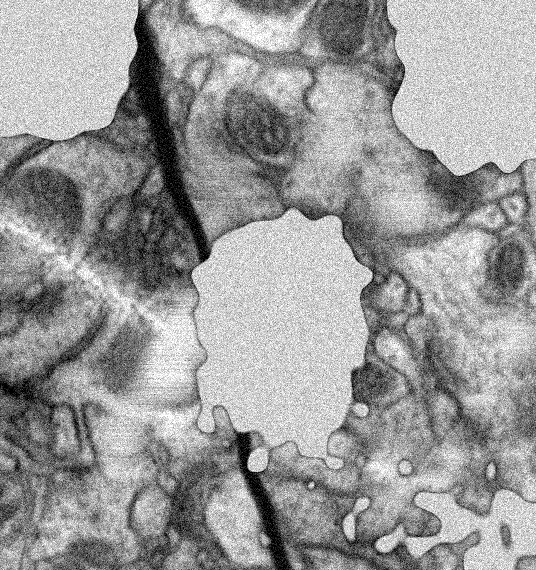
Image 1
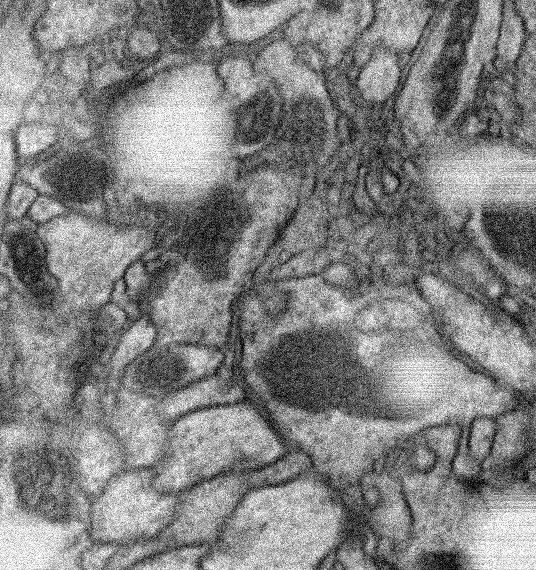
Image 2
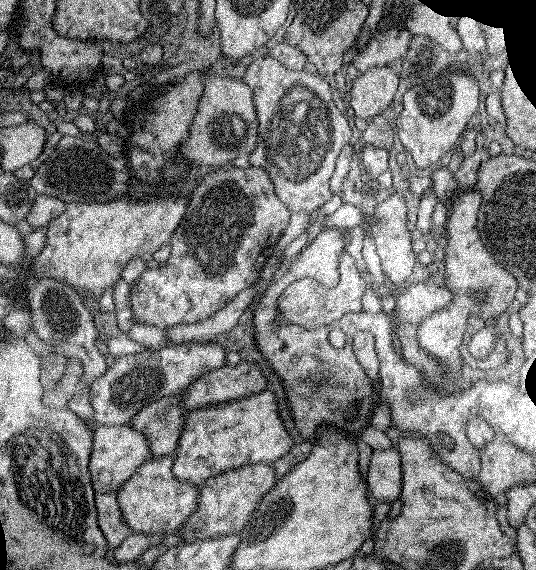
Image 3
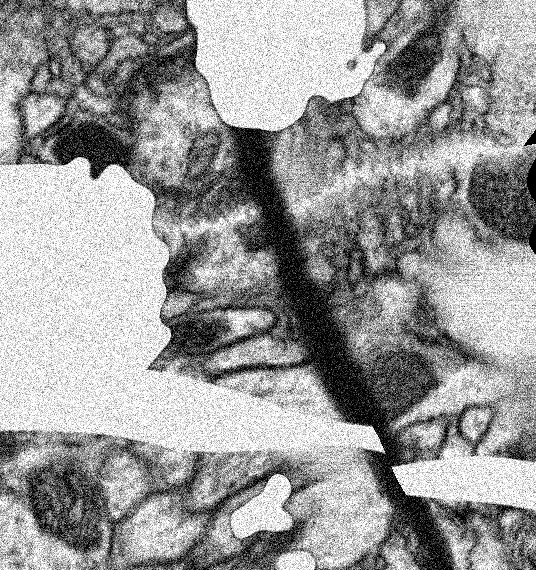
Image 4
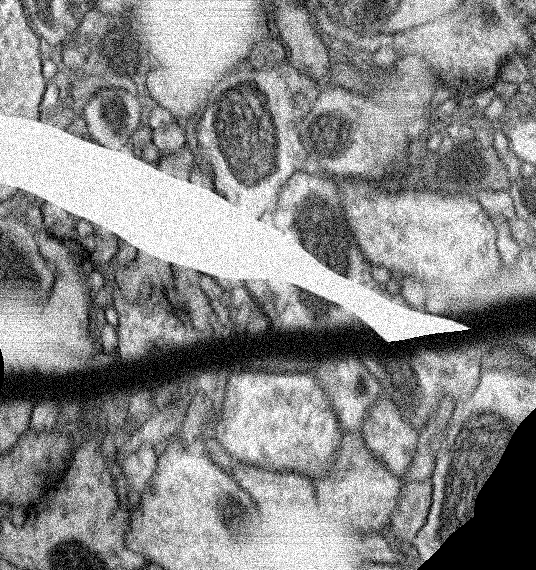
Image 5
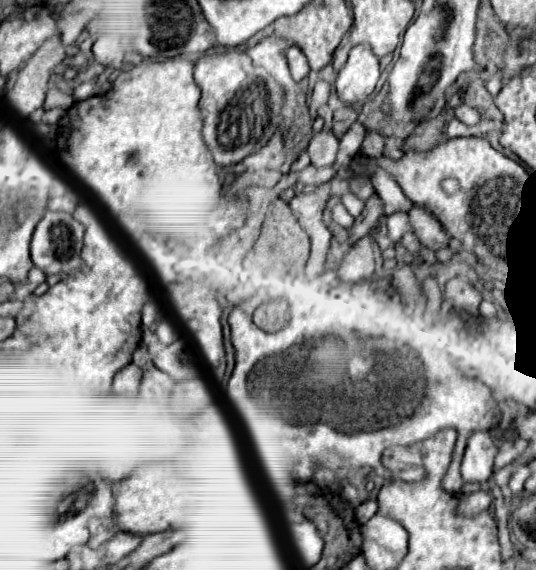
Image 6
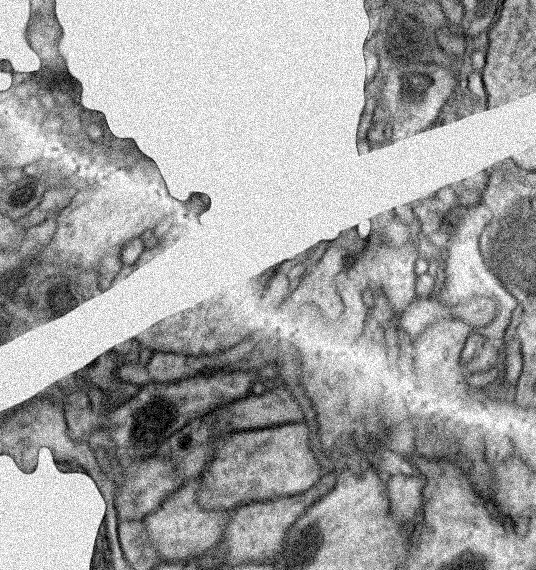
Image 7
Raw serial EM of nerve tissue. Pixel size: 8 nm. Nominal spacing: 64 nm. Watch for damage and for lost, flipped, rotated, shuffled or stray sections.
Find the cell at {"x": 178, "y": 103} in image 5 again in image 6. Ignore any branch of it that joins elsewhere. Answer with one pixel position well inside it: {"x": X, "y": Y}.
{"x": 360, "y": 75}

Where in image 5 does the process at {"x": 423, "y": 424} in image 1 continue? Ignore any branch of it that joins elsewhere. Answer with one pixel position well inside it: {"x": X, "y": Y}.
{"x": 343, "y": 377}

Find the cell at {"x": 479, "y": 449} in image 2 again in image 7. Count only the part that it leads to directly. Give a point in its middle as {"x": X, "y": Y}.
{"x": 497, "y": 450}

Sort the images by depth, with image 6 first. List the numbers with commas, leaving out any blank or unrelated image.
6, 1, 2, 4, 3, 7, 5

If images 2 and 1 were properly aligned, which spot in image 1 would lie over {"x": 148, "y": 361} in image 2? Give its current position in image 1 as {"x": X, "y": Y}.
{"x": 381, "y": 372}

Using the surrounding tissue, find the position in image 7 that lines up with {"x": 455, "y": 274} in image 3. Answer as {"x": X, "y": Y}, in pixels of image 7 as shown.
{"x": 457, "y": 295}

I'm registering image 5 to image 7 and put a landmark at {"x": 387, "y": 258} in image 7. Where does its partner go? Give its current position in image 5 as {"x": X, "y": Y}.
{"x": 145, "y": 310}

